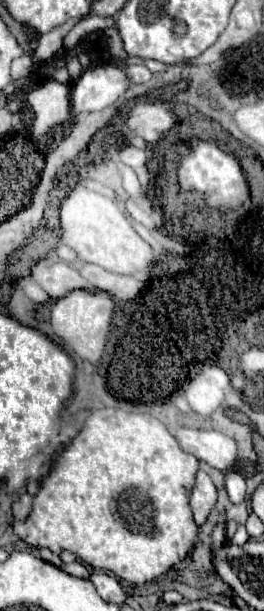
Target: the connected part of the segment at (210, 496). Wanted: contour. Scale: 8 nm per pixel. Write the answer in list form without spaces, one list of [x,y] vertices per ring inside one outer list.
[[[198,471],[196,485],[194,485],[192,497],[190,497],[190,507],[194,511],[196,525],[204,525],[208,521],[212,509],[216,507],[216,501],[218,501],[218,493],[216,493],[212,479],[204,471]]]

